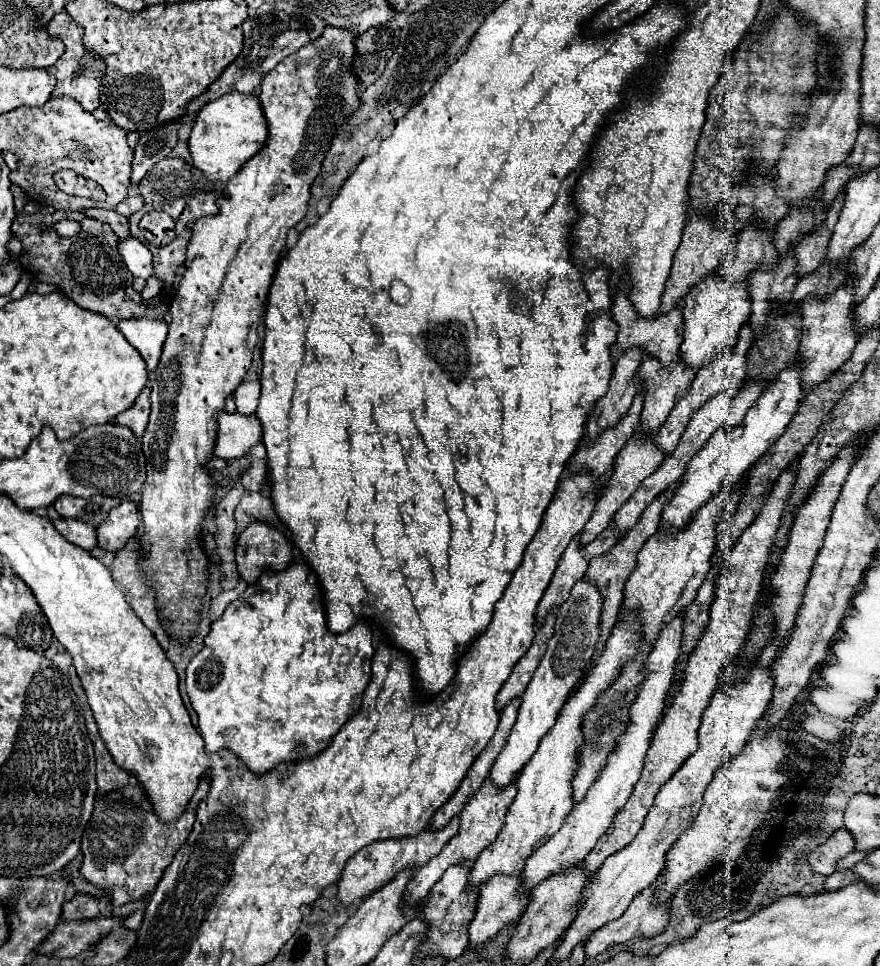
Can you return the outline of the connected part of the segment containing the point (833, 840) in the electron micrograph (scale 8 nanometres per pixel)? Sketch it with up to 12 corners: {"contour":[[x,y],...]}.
{"contour":[[847,830],[833,832],[827,842],[807,854],[813,872],[829,876],[837,860],[853,850]]}

